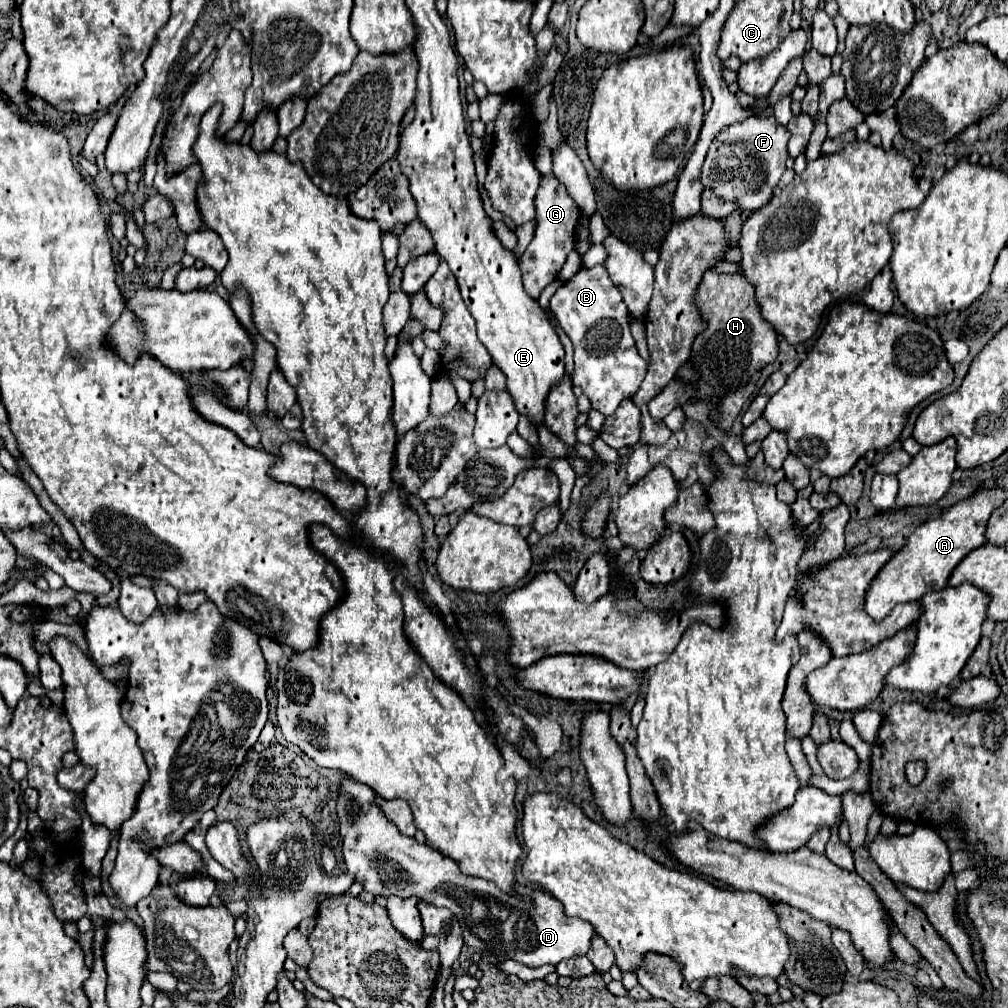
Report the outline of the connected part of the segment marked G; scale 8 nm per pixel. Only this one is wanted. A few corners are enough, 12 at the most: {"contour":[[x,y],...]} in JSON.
{"contour":[[553,174],[519,268],[537,300],[575,248],[579,206]]}

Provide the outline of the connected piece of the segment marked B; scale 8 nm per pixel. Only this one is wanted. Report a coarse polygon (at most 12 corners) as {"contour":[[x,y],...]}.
{"contour":[[605,266],[551,298],[573,384],[609,416],[647,374]]}

